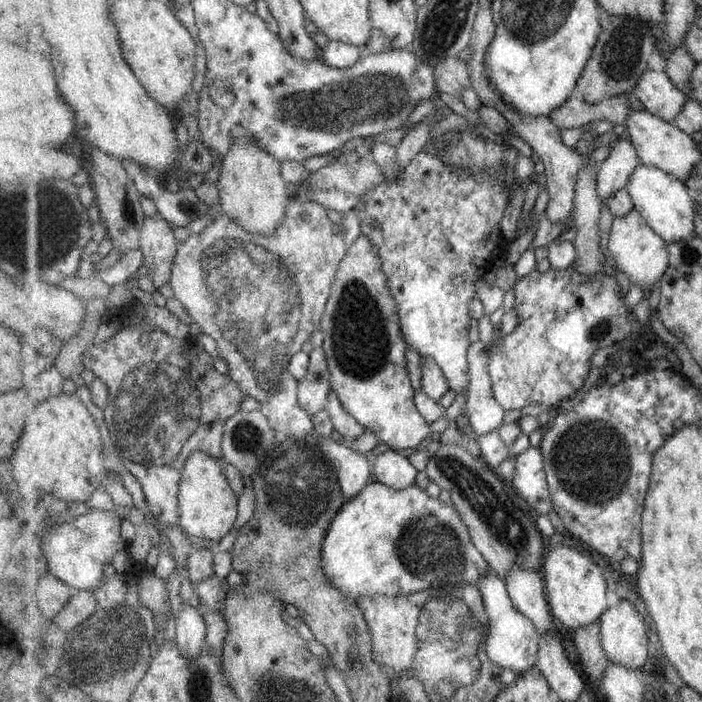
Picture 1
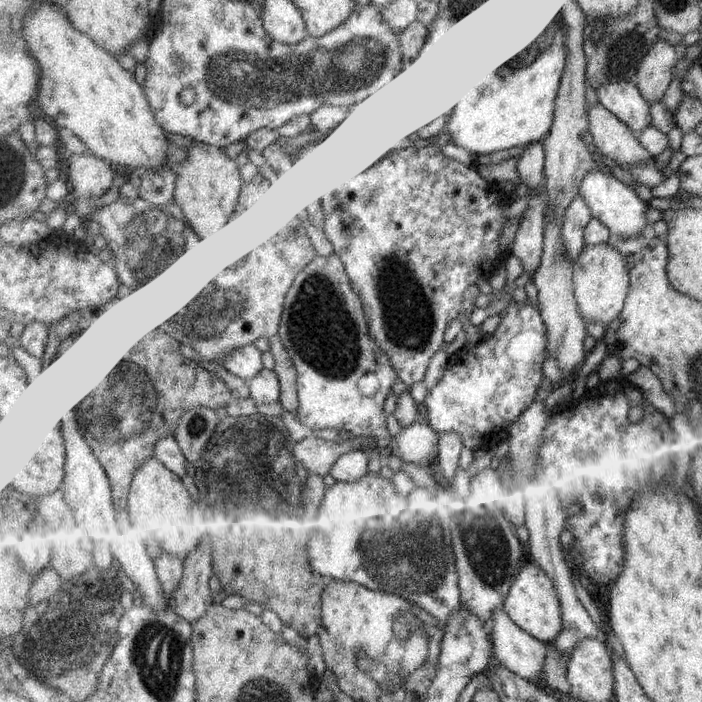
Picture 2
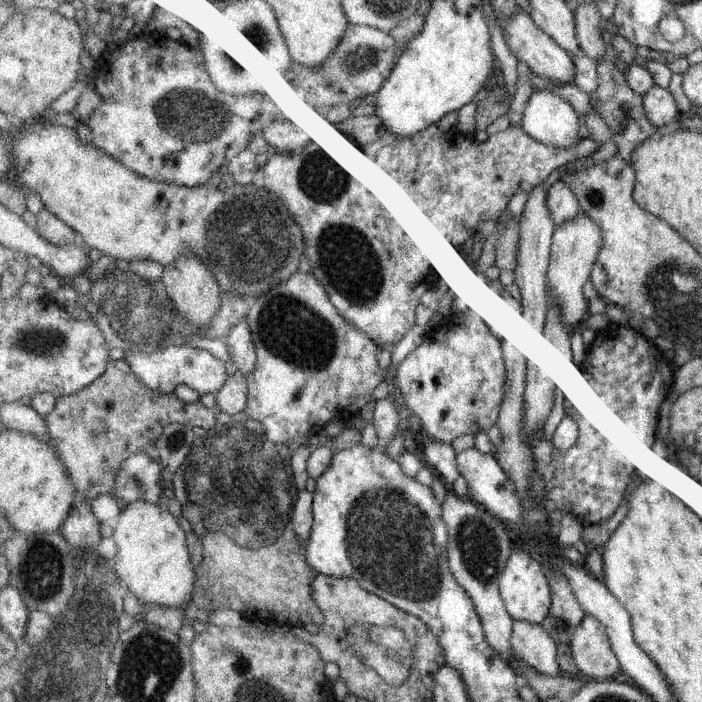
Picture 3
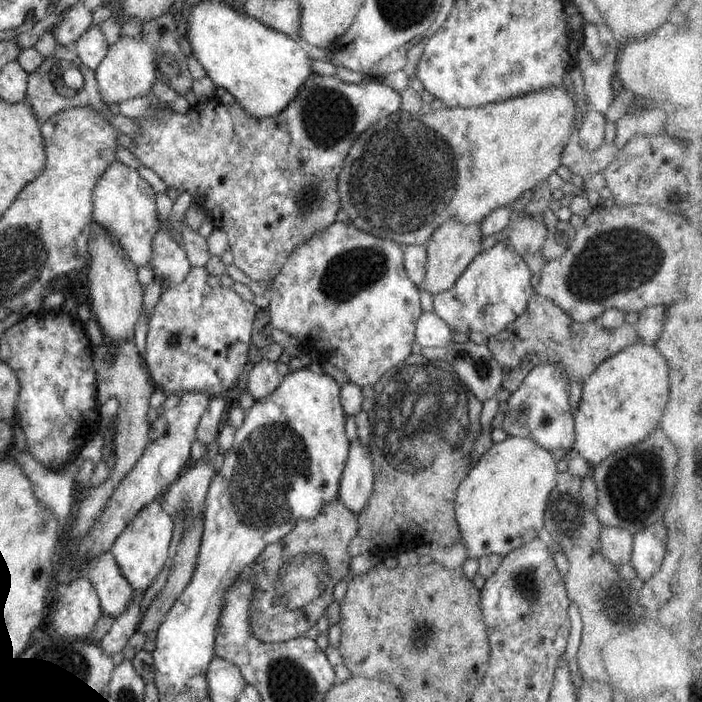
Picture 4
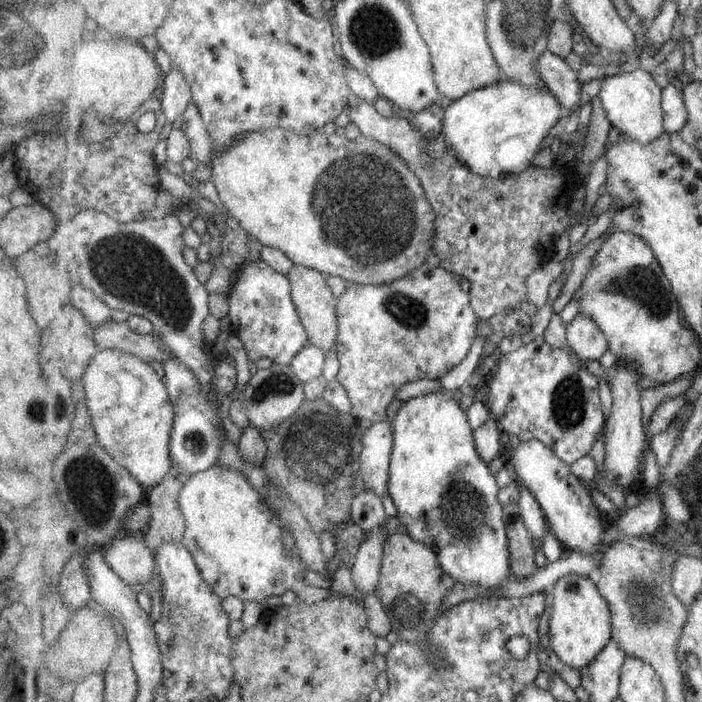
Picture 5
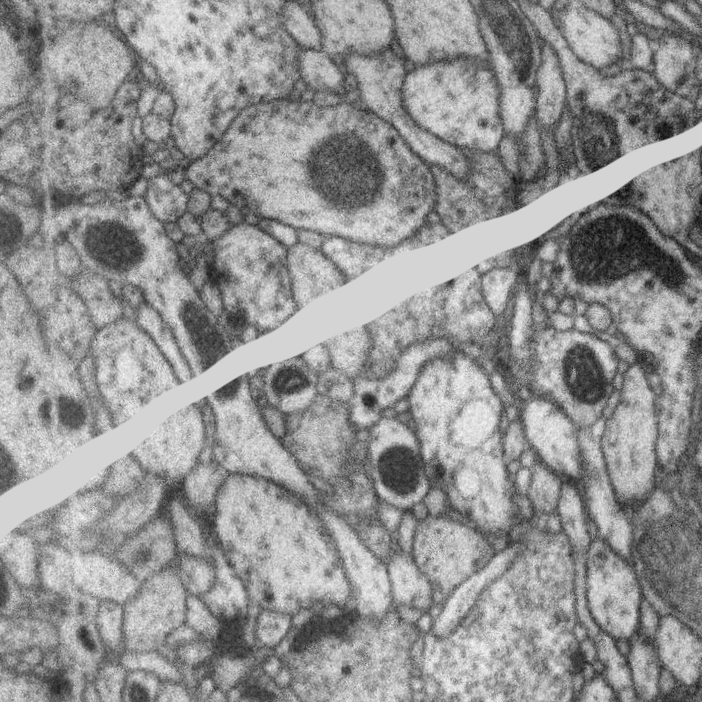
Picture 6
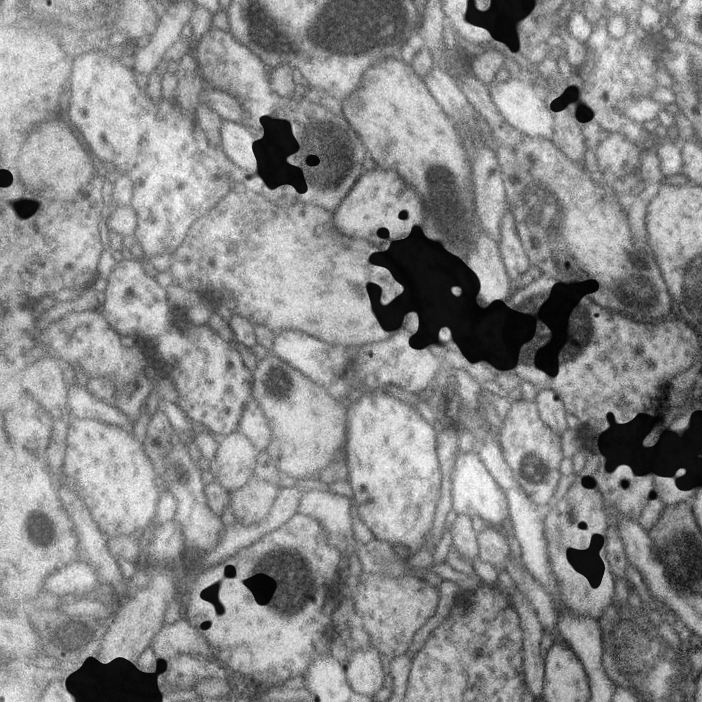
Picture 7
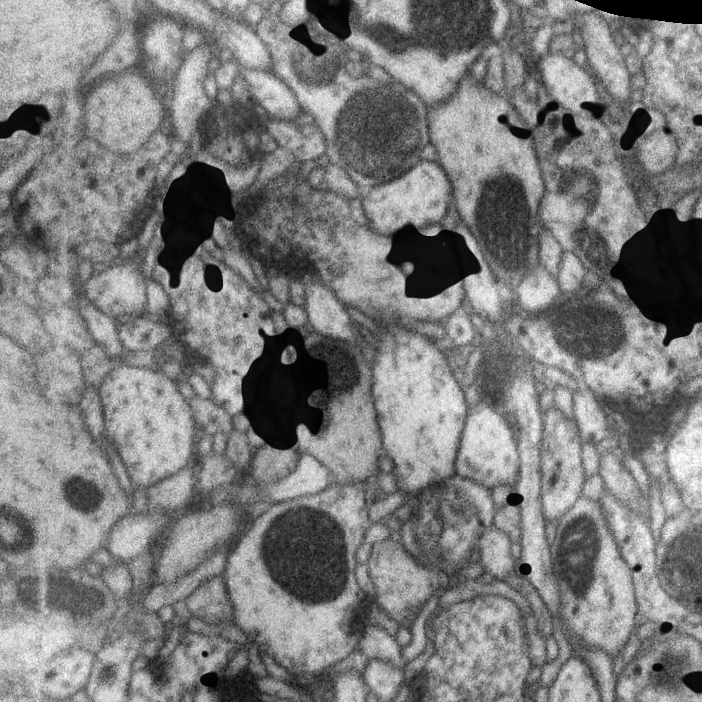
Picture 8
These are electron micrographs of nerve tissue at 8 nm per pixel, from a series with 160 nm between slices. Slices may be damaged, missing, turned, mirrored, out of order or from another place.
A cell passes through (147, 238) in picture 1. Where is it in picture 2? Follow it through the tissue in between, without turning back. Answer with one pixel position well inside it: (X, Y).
(91, 178)

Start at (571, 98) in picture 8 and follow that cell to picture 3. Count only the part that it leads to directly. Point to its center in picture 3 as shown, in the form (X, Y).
(550, 118)

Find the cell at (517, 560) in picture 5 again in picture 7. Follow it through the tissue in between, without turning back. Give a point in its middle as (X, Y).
(494, 547)

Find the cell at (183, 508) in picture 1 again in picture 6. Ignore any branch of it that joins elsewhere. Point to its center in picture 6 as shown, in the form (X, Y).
(280, 548)

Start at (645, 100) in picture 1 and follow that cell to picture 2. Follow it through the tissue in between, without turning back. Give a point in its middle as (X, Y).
(624, 99)

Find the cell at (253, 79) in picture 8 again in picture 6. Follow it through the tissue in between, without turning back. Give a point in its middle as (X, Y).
(320, 72)

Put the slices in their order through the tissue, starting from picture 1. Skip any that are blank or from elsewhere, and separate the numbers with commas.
1, 2, 3, 4, 5, 6, 7, 8

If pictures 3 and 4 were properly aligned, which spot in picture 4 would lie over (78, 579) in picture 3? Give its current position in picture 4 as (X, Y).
(589, 503)

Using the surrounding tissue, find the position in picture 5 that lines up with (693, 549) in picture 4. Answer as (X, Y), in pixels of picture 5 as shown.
(32, 555)

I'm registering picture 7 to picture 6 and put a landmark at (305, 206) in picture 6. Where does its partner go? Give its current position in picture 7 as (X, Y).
(272, 310)

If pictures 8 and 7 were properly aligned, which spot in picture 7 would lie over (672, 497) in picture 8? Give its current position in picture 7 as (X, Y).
(641, 494)

